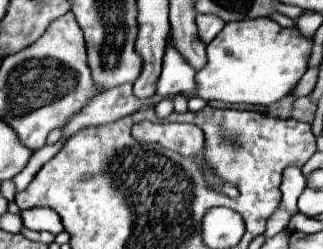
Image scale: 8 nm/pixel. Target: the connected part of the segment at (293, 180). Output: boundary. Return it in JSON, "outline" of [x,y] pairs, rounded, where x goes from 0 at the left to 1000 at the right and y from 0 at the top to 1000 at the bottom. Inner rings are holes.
{"outline":[[[889,671],[876,687],[876,727],[870,727],[870,775],[876,775],[876,831],[895,839],[901,855],[920,855],[920,791],[944,759],[944,711],[932,695],[932,671]]]}

